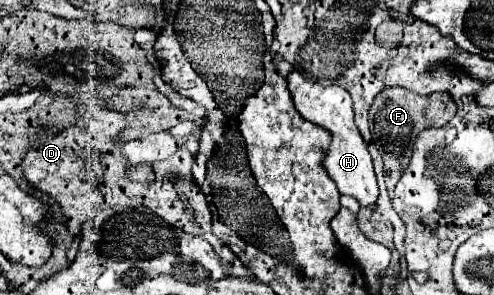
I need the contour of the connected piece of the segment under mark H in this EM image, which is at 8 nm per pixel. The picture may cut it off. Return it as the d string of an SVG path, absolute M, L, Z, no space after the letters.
M293 70L289 74L287 86L291 90L291 96L293 96L293 102L295 102L295 108L299 110L299 114L309 122L327 128L333 134L333 142L327 150L323 166L325 166L329 178L337 184L339 194L357 198L361 202L361 206L375 204L377 196L379 196L379 186L377 186L373 162L371 162L371 156L367 150L367 142L363 140L361 132L357 130L357 126L353 122L353 108L351 108L349 92L335 84L323 86L317 82L309 82L297 70Z

